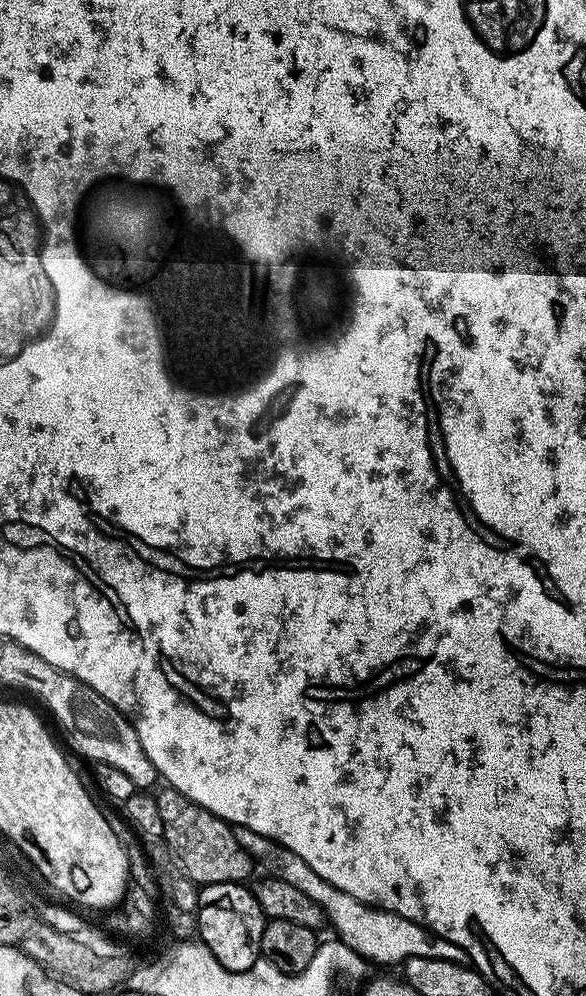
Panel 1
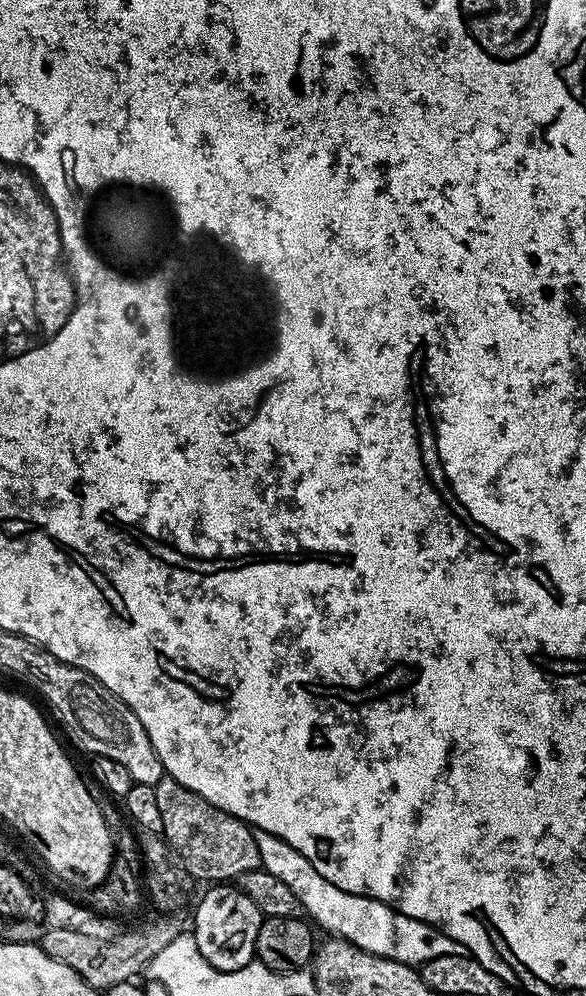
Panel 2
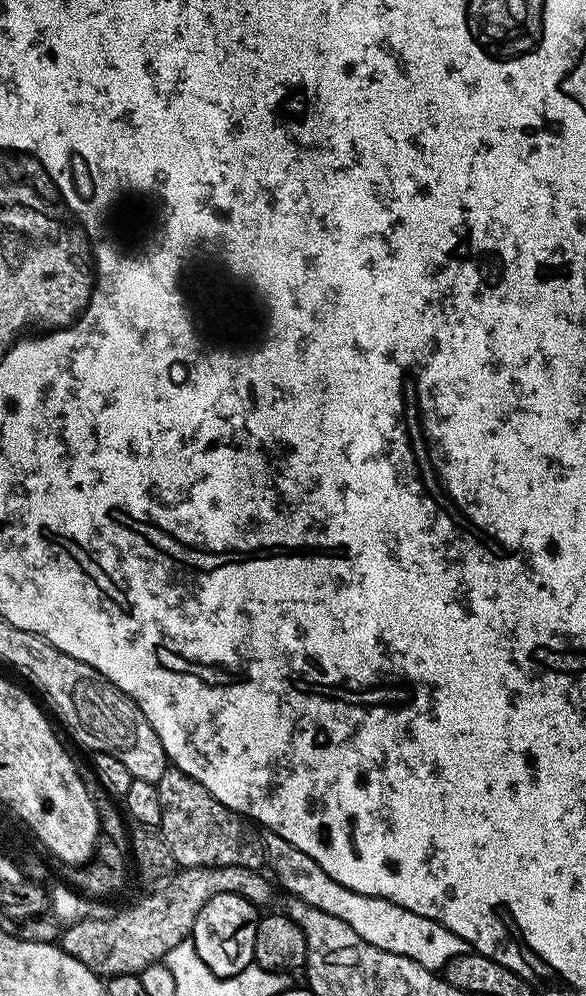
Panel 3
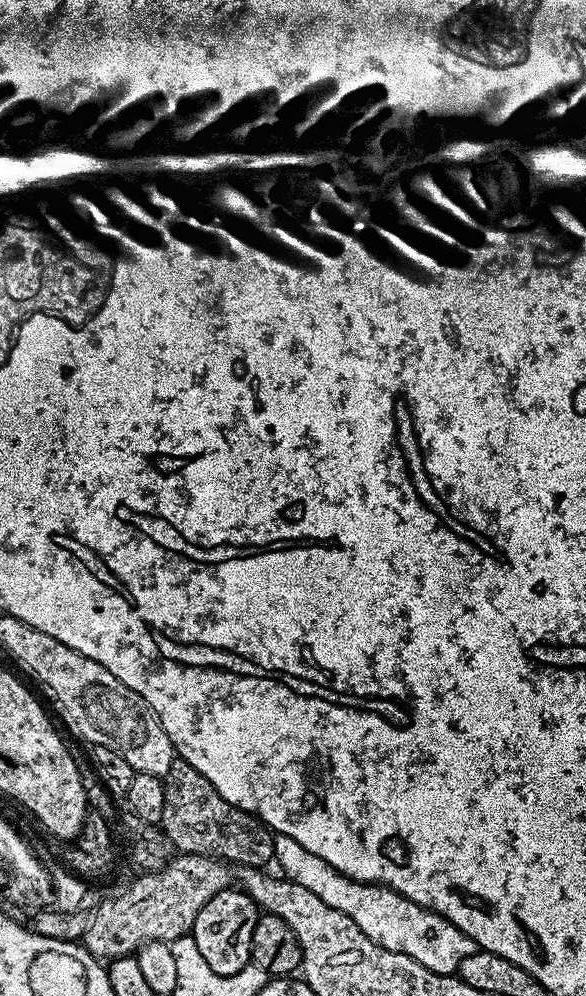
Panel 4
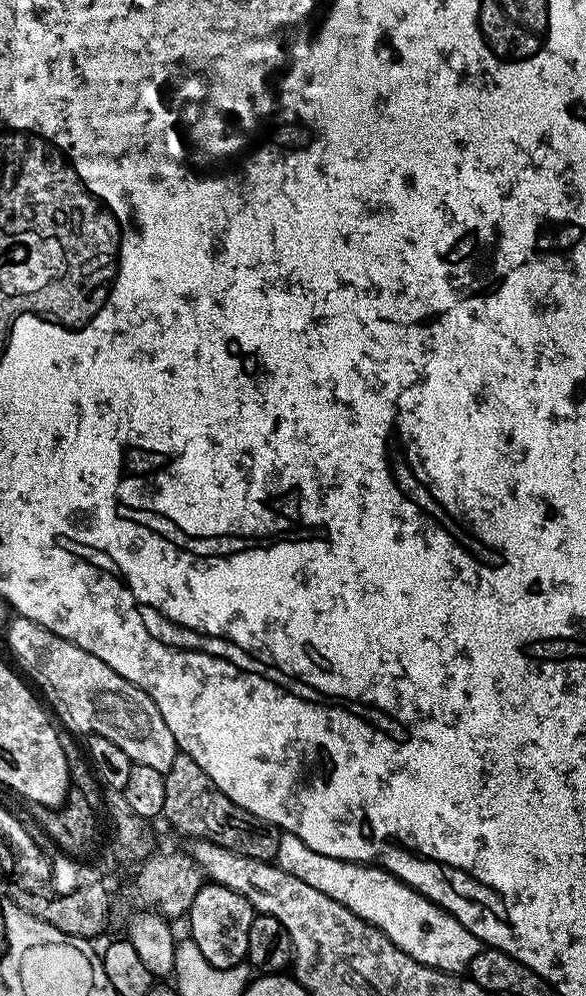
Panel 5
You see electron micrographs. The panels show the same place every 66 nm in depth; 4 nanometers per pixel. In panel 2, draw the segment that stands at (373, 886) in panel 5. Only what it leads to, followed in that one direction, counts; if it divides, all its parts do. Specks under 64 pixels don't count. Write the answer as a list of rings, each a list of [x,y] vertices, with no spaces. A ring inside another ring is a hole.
[[[257,828],[254,831],[254,842],[258,842],[260,867],[265,868],[274,878],[282,883],[298,898],[301,909],[313,925],[322,927],[328,934],[335,934],[339,939],[348,940],[354,946],[366,950],[375,956],[397,960],[403,964],[419,966],[434,958],[461,951],[460,944],[434,926],[418,918],[406,918],[406,914],[397,912],[390,904],[383,904],[369,896],[359,896],[338,890],[334,882],[326,882],[314,866],[294,846],[282,838]]]

